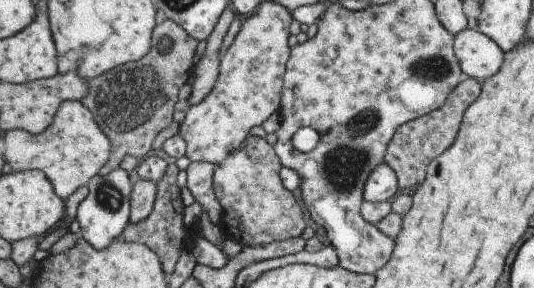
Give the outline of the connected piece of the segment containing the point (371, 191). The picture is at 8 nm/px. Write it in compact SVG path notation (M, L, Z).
M384 162L375 165L365 179L361 193L363 201L389 202L398 191L395 173Z

